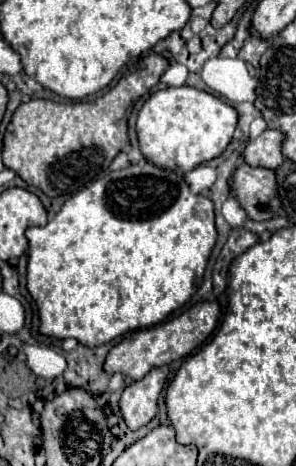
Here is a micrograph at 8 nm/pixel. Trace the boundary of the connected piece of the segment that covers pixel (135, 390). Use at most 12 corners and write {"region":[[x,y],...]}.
{"region":[[151,369],[125,387],[119,411],[131,431],[157,415],[167,375]]}

